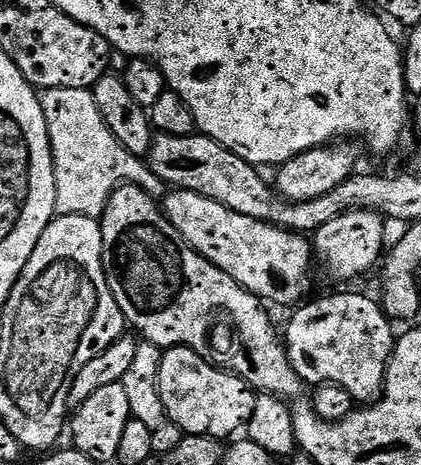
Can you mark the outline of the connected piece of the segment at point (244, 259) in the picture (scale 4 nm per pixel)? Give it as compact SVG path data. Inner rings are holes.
M170 190L165 193L165 196L166 201L161 201L160 207L172 226L183 236L185 247L198 252L204 259L210 260L224 274L230 275L233 283L247 288L252 294L267 301L274 299L301 301L303 299L301 296L305 294L306 287L310 284L310 260L312 264L312 244L305 235L287 230L274 222L254 220L250 216L234 212L220 202L212 198L204 198L195 192Z

